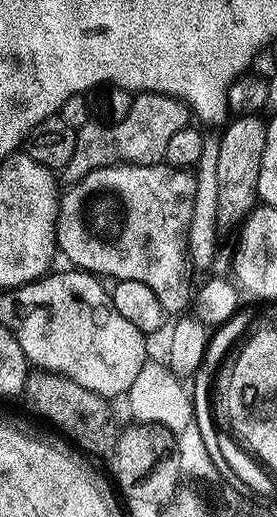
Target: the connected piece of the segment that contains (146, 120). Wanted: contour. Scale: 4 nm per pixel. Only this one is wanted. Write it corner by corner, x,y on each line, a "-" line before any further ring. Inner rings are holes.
157,92
138,93
132,99
130,114
123,120
107,124
88,122
77,129
77,147
73,150
73,158
69,158
69,166
61,169
62,183
73,185
81,178
93,174
93,170
114,164
160,163
173,134
188,128
192,120
193,113
183,101

